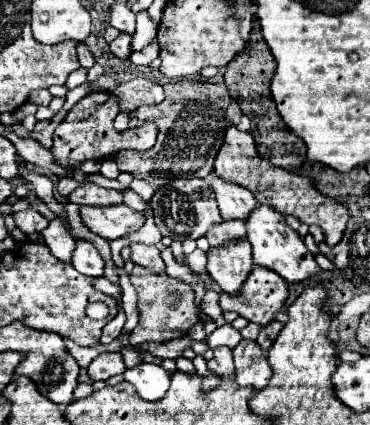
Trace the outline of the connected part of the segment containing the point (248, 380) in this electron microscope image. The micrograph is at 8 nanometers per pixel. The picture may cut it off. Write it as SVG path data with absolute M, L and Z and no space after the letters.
M241 339L239 345L233 349L233 359L235 359L237 383L241 383L243 387L249 385L255 389L263 389L269 383L271 369L257 341Z

